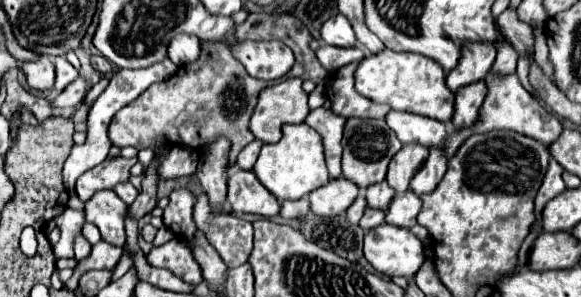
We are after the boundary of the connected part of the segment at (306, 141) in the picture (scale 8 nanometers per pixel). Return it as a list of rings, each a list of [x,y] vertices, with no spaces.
[[[306,124],[282,126],[280,142],[264,144],[252,170],[256,178],[262,182],[262,186],[268,188],[280,202],[298,200],[330,180],[322,154],[322,138]]]

